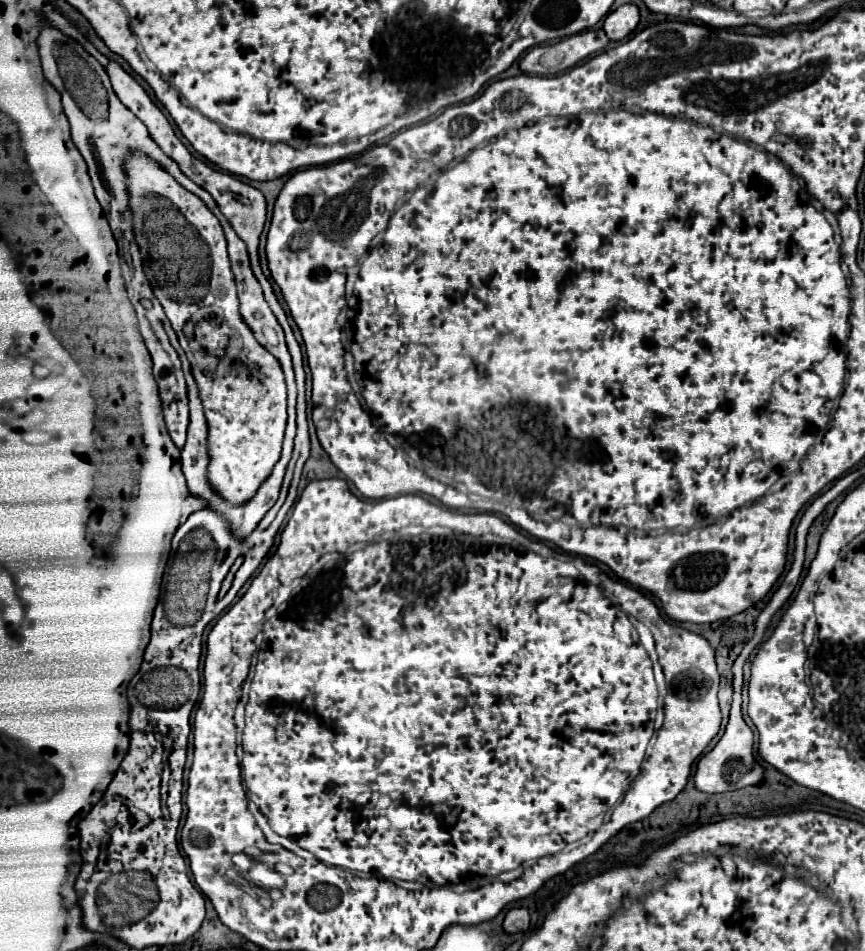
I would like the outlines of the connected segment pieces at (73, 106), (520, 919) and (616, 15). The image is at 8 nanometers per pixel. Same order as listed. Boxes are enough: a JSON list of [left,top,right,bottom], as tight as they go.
[[39,28,193,294],[503,908,529,934],[603,4,639,40]]

